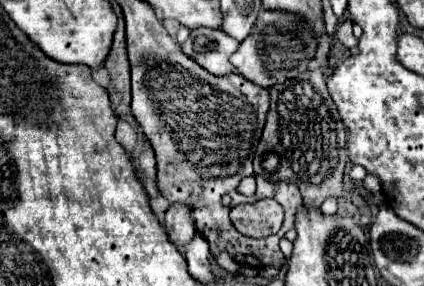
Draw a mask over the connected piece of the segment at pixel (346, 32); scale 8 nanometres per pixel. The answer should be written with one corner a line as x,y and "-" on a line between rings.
352,21
340,23
340,27
338,27
338,31
336,31
336,39
338,39
340,45
344,45
344,47
348,47
348,49
358,45
358,39
352,35

